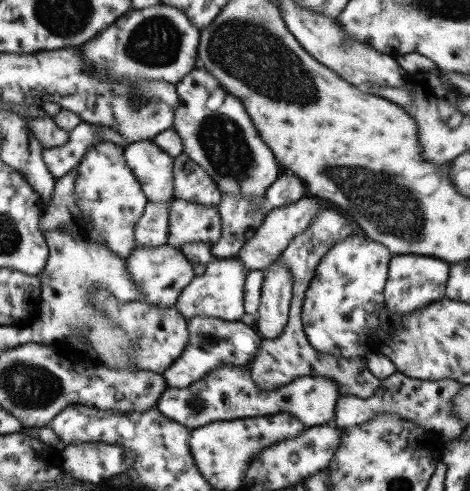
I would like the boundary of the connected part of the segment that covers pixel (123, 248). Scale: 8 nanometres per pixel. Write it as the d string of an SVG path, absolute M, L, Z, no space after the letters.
M105 141L97 142L91 150L83 154L75 169L75 195L81 209L82 235L89 241L101 242L115 254L127 258L135 249L135 227L148 199L143 193L139 180L127 167L124 147Z

